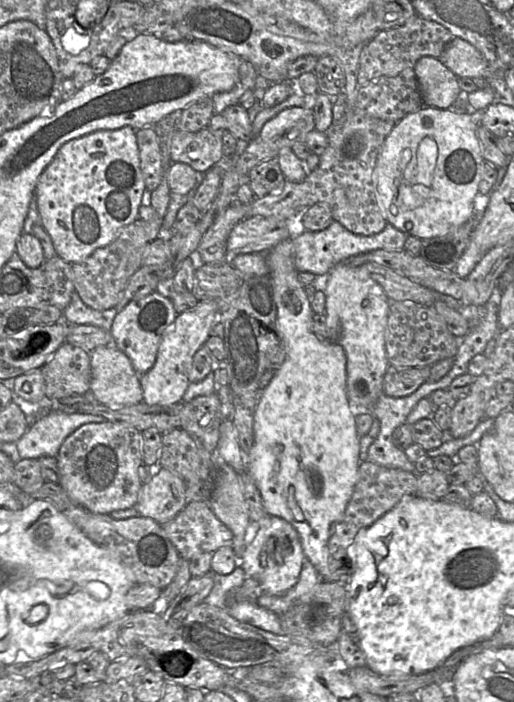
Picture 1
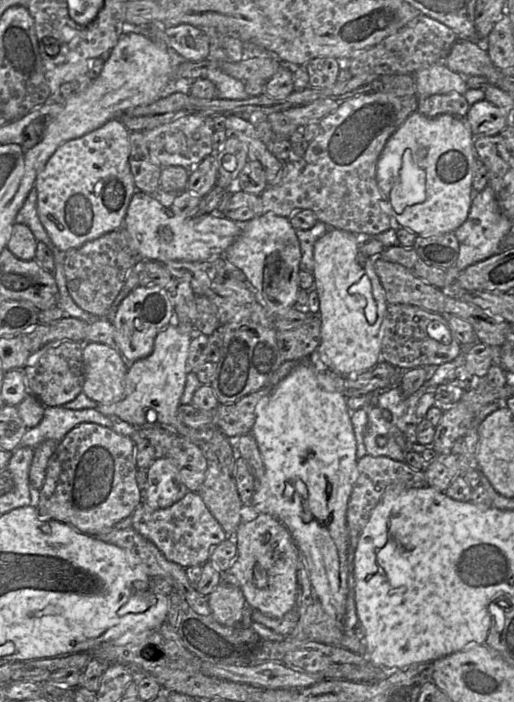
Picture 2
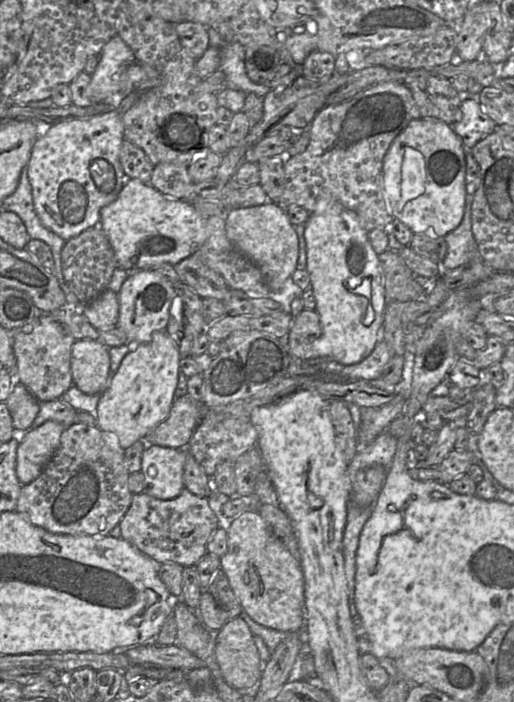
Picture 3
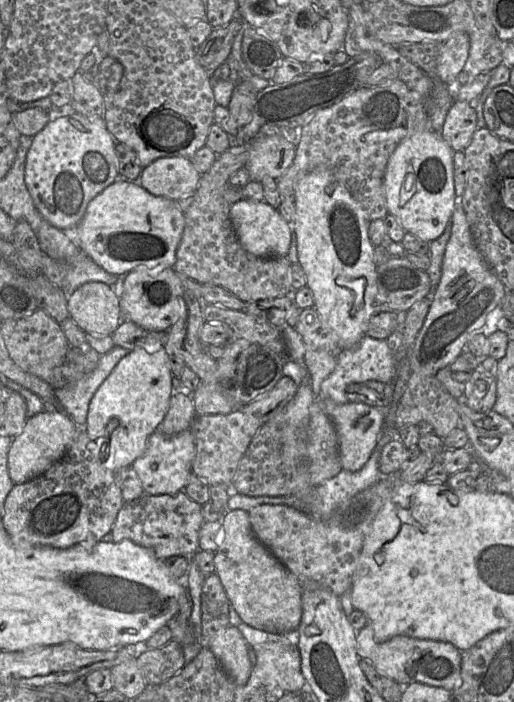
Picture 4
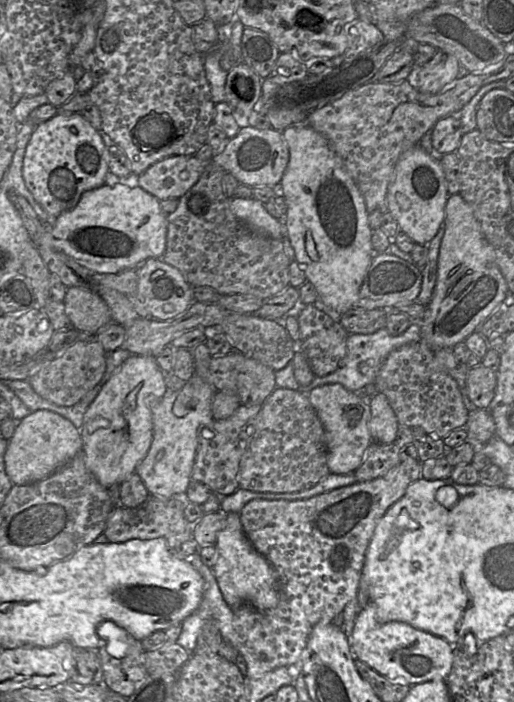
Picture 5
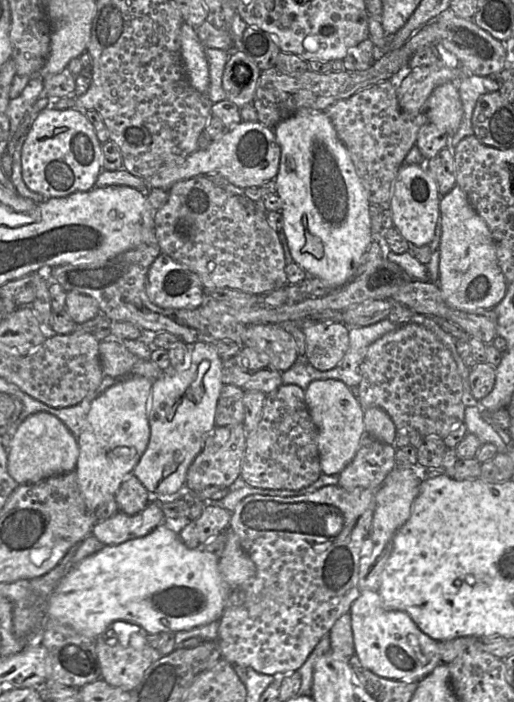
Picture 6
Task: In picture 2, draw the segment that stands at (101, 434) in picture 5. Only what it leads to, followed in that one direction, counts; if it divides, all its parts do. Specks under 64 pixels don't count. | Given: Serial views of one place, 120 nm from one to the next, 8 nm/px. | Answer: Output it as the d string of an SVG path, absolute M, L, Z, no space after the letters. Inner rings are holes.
M169 324L162 329L155 338L154 348L151 354L146 358L139 359L129 365L124 379L123 399L111 405L99 404L97 410L105 416L117 417L134 427L162 427L171 430L197 445L199 445L199 442L201 441L211 442L210 433L185 426L177 419L177 410L181 405L180 399L186 383L187 358L191 339L192 337L189 334L182 333L175 325Z

